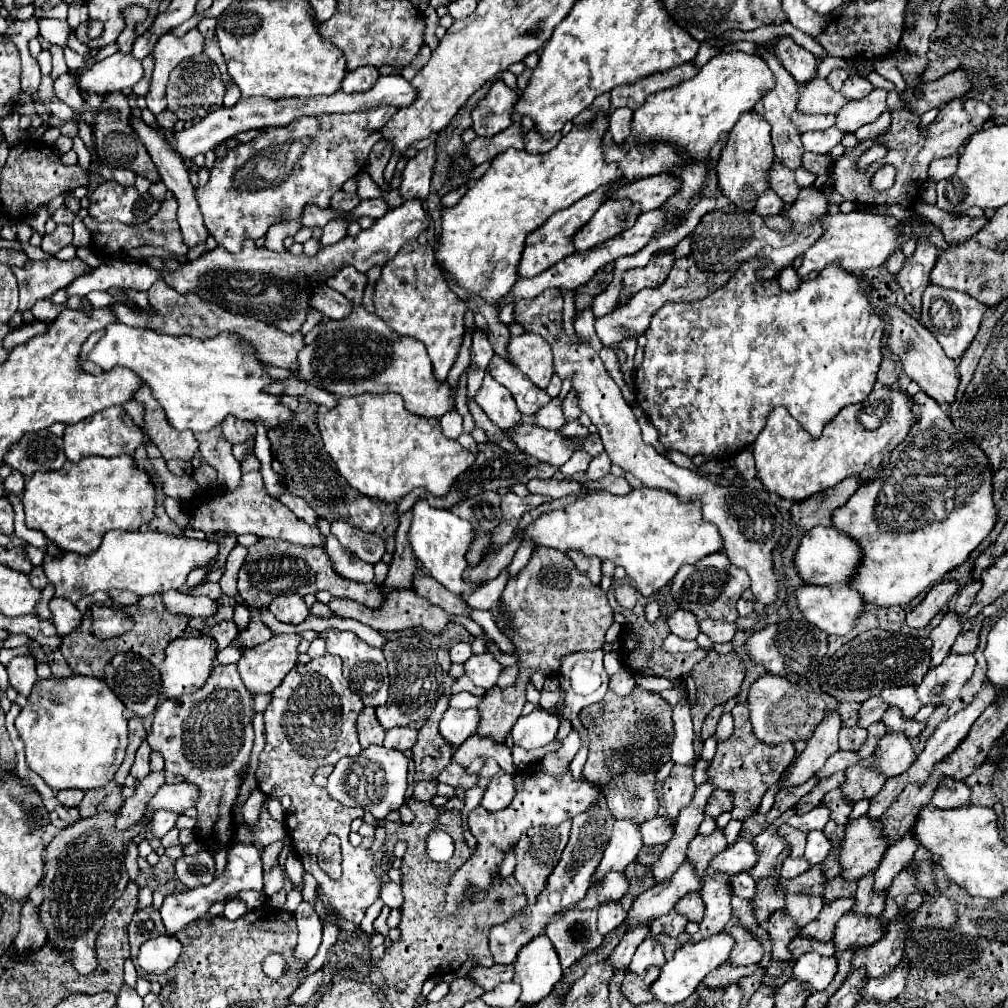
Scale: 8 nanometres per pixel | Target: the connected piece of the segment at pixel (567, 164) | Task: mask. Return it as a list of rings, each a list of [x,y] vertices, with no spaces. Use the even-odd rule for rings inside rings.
[[[599,112],[591,126],[575,126],[567,136],[559,140],[559,144],[551,152],[529,154],[517,148],[507,148],[505,152],[501,152],[491,162],[485,176],[467,190],[459,204],[443,210],[443,234],[439,248],[435,250],[435,258],[441,270],[457,280],[461,288],[479,294],[491,306],[499,306],[499,302],[509,294],[517,280],[517,264],[525,248],[525,238],[557,210],[569,208],[583,196],[623,176],[617,164],[607,164],[603,158],[603,134],[609,128],[607,116],[609,114]]]

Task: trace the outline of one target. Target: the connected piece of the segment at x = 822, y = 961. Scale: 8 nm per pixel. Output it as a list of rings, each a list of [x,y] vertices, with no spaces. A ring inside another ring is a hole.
[[[807,952],[797,958],[793,968],[793,978],[809,984],[811,990],[825,990],[837,972],[835,956],[821,956],[815,952]]]

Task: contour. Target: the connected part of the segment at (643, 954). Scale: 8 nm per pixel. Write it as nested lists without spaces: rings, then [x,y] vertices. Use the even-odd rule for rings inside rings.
[[[649,934],[641,942],[641,946],[637,948],[637,952],[635,952],[635,956],[633,956],[631,964],[629,964],[629,970],[641,976],[641,974],[645,974],[645,970],[649,966],[659,966],[661,968],[663,962],[665,962],[665,958],[663,958],[663,946],[659,942],[655,942],[653,936]]]

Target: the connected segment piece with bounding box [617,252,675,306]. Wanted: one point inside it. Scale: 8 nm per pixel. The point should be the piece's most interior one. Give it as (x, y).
(655, 273)

